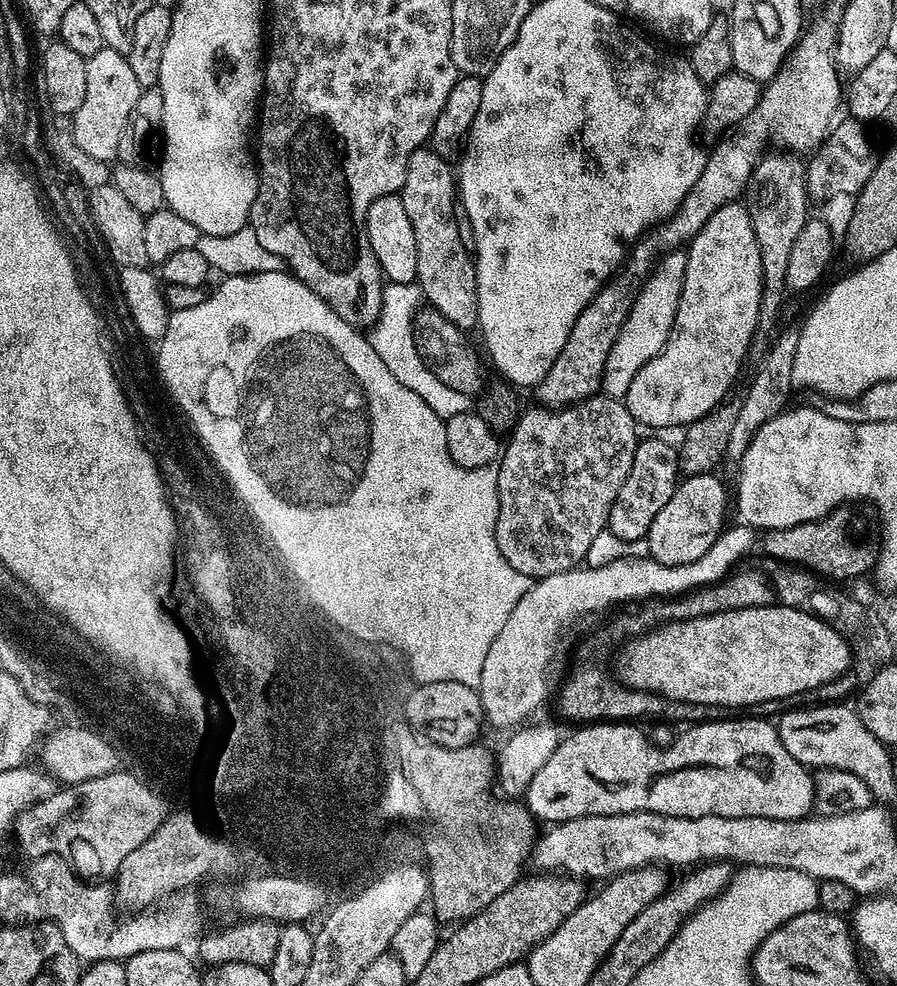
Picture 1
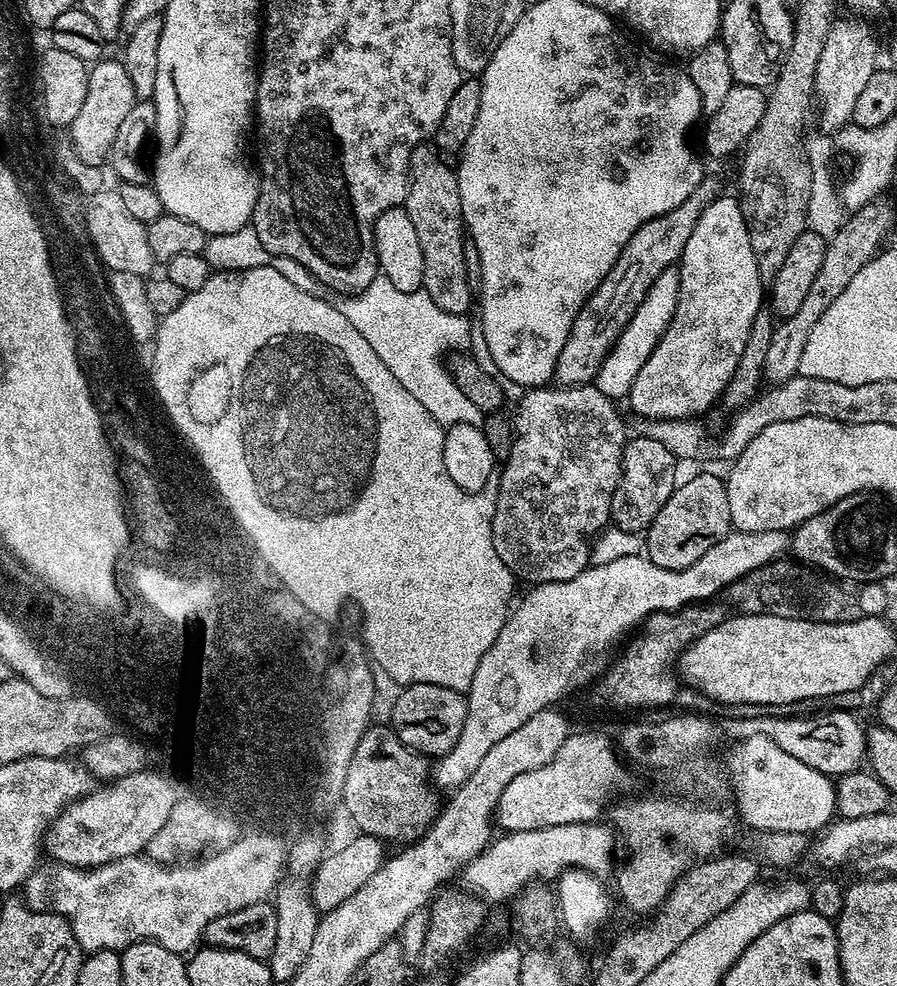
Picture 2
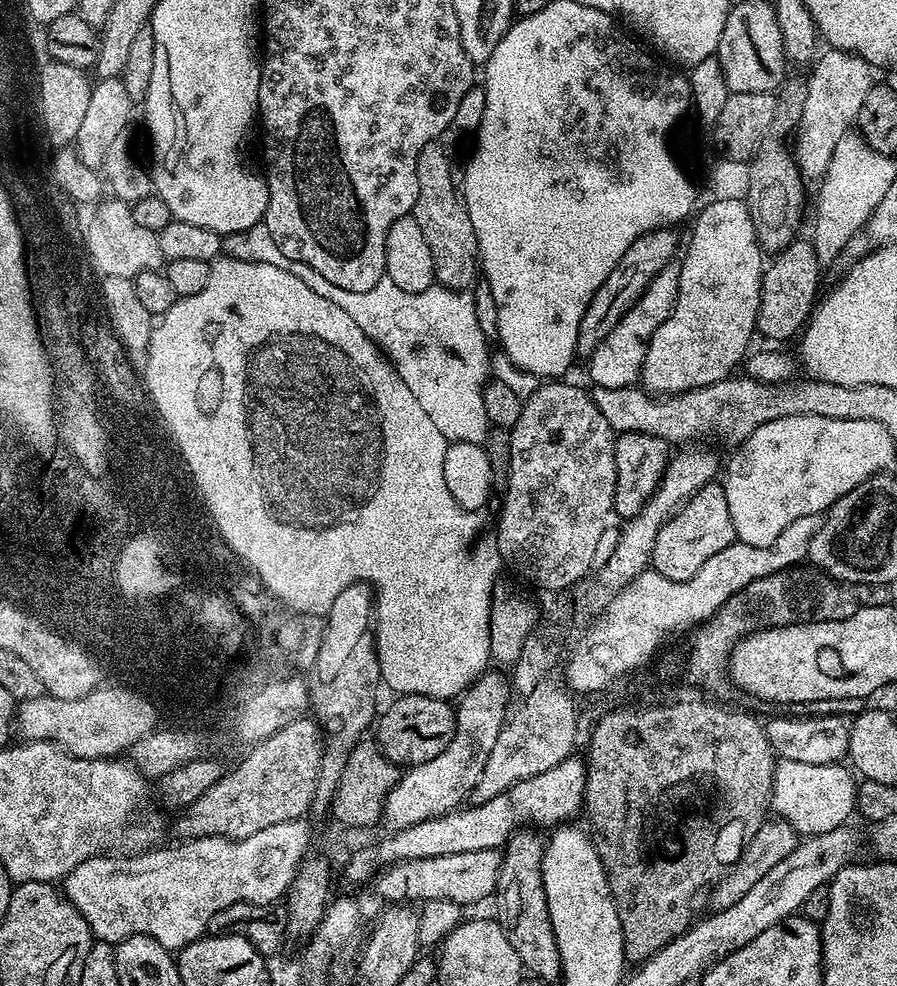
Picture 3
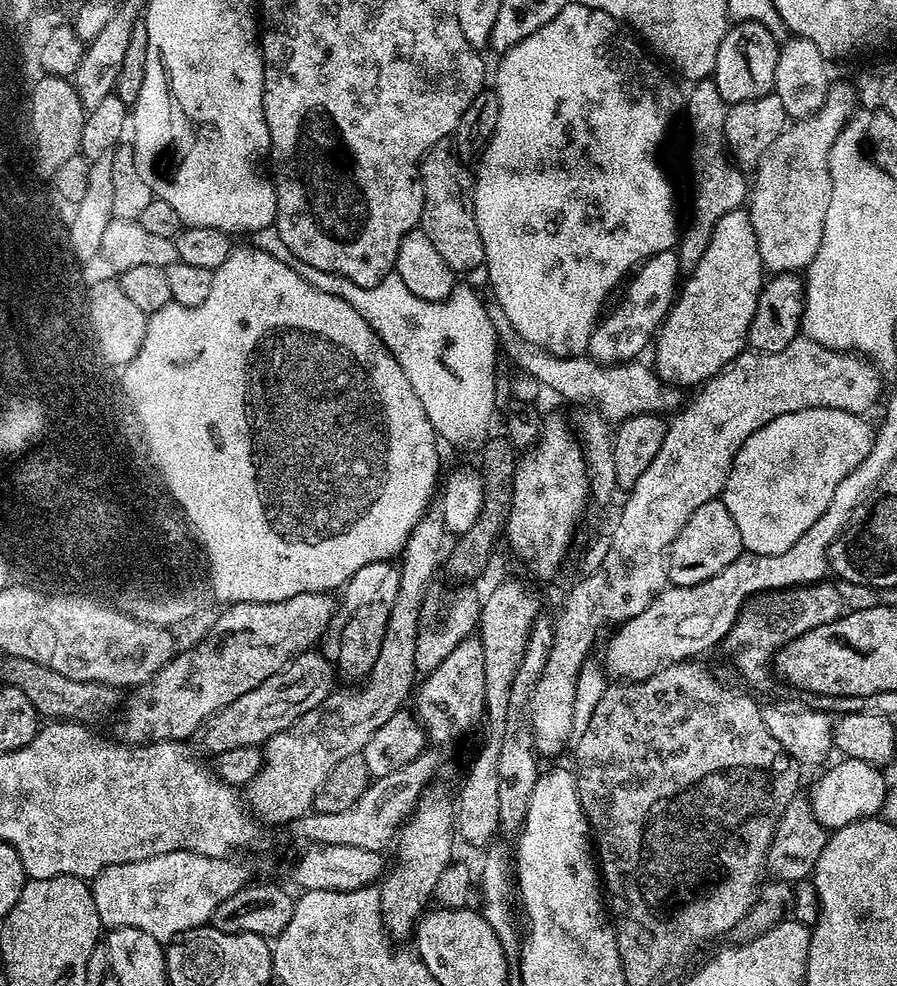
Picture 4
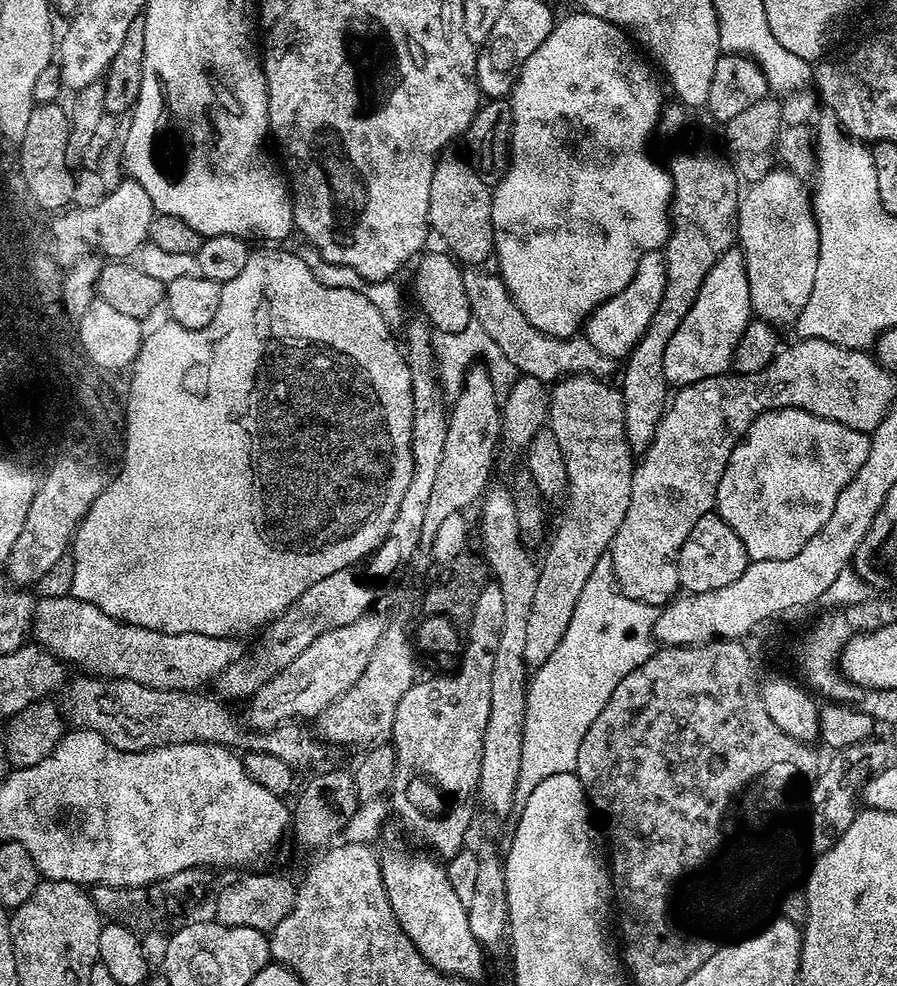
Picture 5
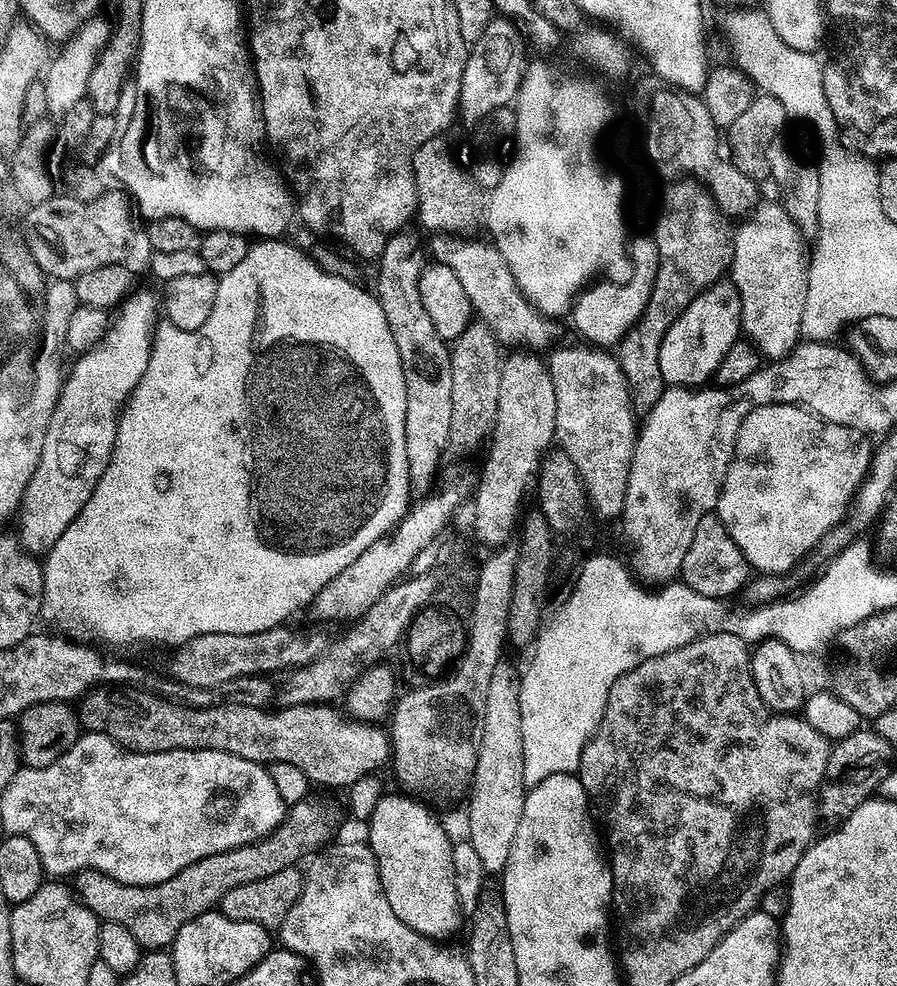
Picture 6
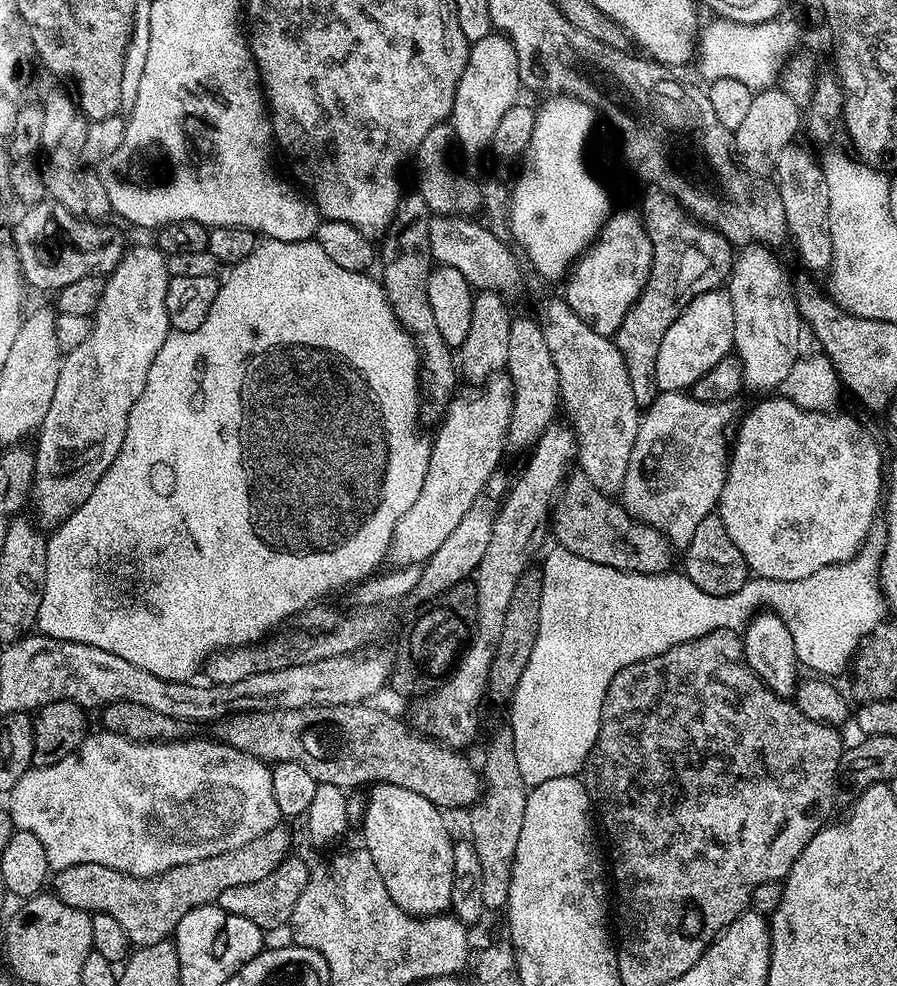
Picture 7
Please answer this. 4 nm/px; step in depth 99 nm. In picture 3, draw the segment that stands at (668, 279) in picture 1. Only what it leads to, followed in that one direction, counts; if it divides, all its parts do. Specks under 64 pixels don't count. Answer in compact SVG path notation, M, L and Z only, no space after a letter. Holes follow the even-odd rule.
M664 270L659 272L652 279L656 283L656 288L649 288L652 292L660 292L660 300L664 304L648 304L645 298L633 306L628 313L614 326L616 336L612 340L602 340L596 347L600 351L600 356L590 357L590 366L592 366L592 380L596 388L631 388L641 379L644 370L644 359L648 349L648 339L670 318L672 307L676 305L678 298L678 282L680 275L673 275Z

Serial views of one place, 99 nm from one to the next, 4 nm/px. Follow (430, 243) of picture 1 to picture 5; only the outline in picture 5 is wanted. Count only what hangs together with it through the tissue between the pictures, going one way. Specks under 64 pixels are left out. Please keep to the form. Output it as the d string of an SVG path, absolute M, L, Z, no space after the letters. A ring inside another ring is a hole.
M447 155L437 159L430 178L428 227L448 243L447 251L461 265L480 266L496 247L492 233L492 188L467 159Z

